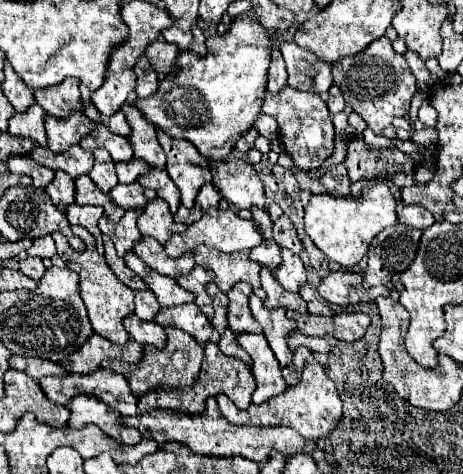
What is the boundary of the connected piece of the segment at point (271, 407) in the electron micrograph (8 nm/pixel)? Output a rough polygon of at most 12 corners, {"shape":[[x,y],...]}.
{"shape":[[321,364],[267,404],[237,408],[217,394],[231,424],[291,426],[319,440],[337,426],[341,400]]}

